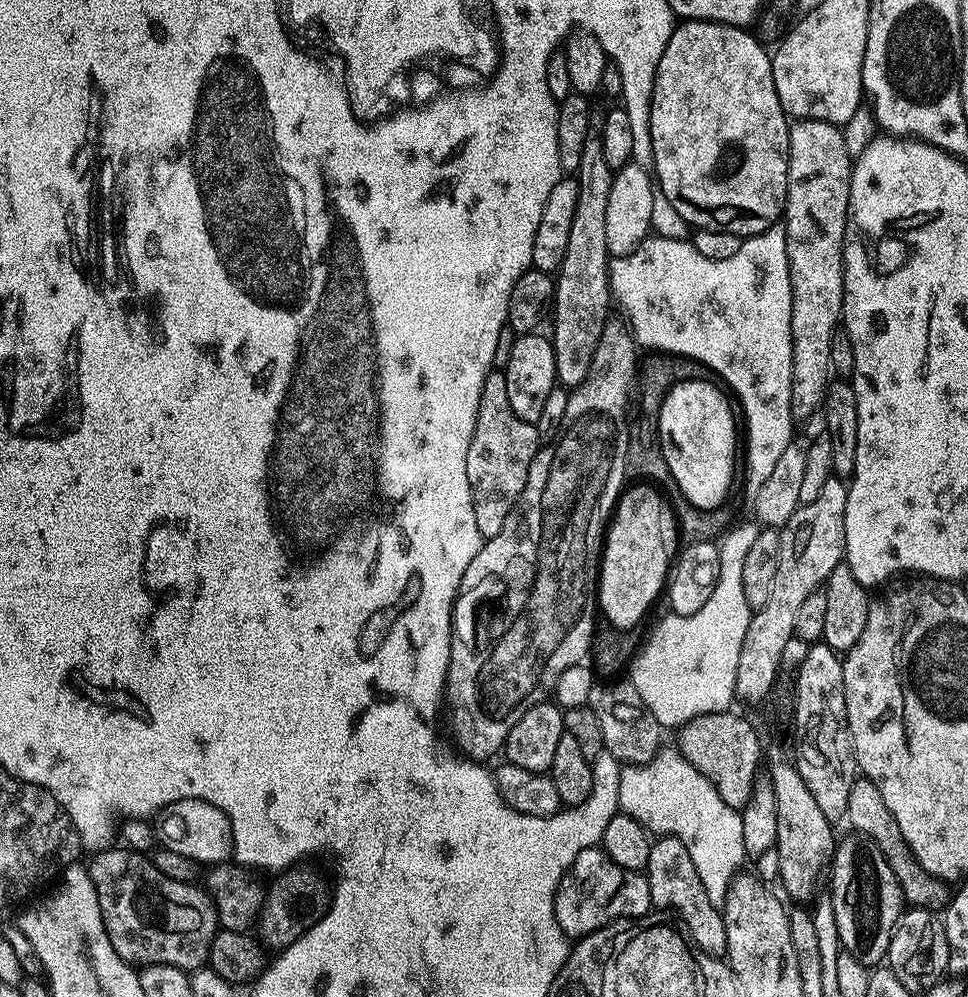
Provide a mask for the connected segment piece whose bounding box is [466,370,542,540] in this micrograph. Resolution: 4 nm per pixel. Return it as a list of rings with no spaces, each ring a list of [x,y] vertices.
[[[493,370],[482,382],[482,394],[478,398],[478,410],[474,422],[474,434],[470,438],[470,450],[466,450],[466,478],[470,482],[470,494],[474,506],[474,522],[478,522],[478,530],[484,540],[494,538],[506,518],[514,510],[516,499],[522,494],[526,486],[526,478],[530,474],[530,466],[534,462],[537,452],[542,447],[538,430],[530,422],[522,422],[514,409],[510,407],[510,398],[506,395],[506,378],[503,371]]]

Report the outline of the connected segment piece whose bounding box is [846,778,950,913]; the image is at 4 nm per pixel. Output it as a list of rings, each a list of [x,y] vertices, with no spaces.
[[[858,778],[854,786],[850,786],[850,806],[846,817],[847,823],[852,823],[859,835],[869,839],[878,846],[878,850],[886,858],[890,870],[894,870],[894,878],[900,883],[900,889],[905,901],[913,908],[929,908],[934,913],[948,907],[950,903],[950,888],[945,881],[932,876],[916,860],[916,855],[902,838],[902,830],[898,830],[898,822],[894,822],[894,814],[882,802],[882,794],[878,794],[878,786],[874,782]]]

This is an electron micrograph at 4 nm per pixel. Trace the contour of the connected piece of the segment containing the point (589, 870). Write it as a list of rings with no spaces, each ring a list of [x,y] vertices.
[[[599,847],[583,848],[556,888],[556,918],[569,938],[583,938],[613,920],[646,916],[652,911],[647,875],[625,872]]]

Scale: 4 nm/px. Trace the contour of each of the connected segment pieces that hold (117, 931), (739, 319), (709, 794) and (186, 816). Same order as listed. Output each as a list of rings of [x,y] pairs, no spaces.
[[[127,846],[119,847],[98,853],[92,864],[87,865],[94,890],[98,894],[98,906],[102,910],[102,922],[110,938],[110,946],[114,946],[121,958],[133,966],[178,966],[189,974],[205,967],[209,963],[212,943],[218,931],[212,897],[196,884],[174,882],[174,878],[166,878],[166,874],[162,874],[162,870],[158,870],[158,866],[154,866],[145,853],[133,852]]]
[[[777,222],[769,226],[765,232],[762,234],[758,234],[757,236],[750,236],[744,239],[741,239],[740,249],[738,250],[738,254],[734,254],[731,258],[726,258],[723,262],[714,262],[714,258],[706,258],[702,254],[698,254],[698,250],[695,248],[691,242],[688,240],[675,240],[674,238],[662,238],[661,236],[652,234],[647,237],[630,255],[626,257],[618,257],[611,261],[610,267],[608,269],[608,279],[610,281],[610,287],[612,289],[612,295],[618,301],[618,304],[621,304],[624,307],[627,321],[630,323],[630,327],[632,329],[632,337],[635,338],[637,345],[641,349],[644,348],[652,348],[648,350],[655,350],[660,354],[671,354],[673,356],[687,356],[689,360],[696,361],[697,364],[705,364],[706,367],[710,371],[712,371],[717,377],[721,376],[722,379],[725,380],[726,383],[732,387],[731,395],[735,397],[737,396],[740,399],[740,408],[744,411],[744,420],[742,416],[742,428],[748,431],[748,449],[743,449],[742,452],[742,460],[744,456],[744,470],[742,466],[742,472],[748,475],[748,488],[749,493],[756,493],[759,488],[762,486],[762,482],[766,482],[766,478],[770,478],[770,473],[774,471],[774,466],[778,462],[778,458],[783,454],[786,450],[786,446],[790,446],[790,442],[794,438],[794,432],[792,432],[792,427],[794,427],[794,421],[792,418],[792,359],[794,358],[794,342],[792,341],[792,287],[790,286],[790,266],[788,265],[788,251],[786,250],[786,230],[784,229],[783,223]]]
[[[661,747],[654,758],[644,761],[642,764],[629,764],[621,767],[620,781],[614,784],[614,790],[618,794],[620,803],[619,811],[623,815],[634,818],[647,828],[649,833],[657,837],[673,836],[690,850],[690,859],[694,862],[694,870],[698,870],[698,878],[702,878],[702,886],[706,886],[706,895],[714,906],[723,909],[724,899],[728,893],[728,888],[732,884],[732,879],[740,871],[740,863],[745,863],[744,843],[742,842],[742,818],[740,812],[735,808],[726,806],[722,802],[718,790],[675,747]]]
[[[180,799],[165,805],[156,821],[161,845],[176,854],[198,861],[202,866],[227,863],[235,853],[233,826],[226,813],[204,799]]]

